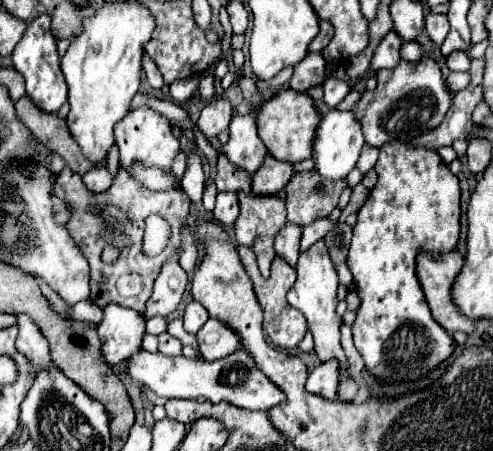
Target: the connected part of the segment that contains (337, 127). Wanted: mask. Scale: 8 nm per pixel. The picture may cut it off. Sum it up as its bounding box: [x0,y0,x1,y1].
[313,109,365,179]

